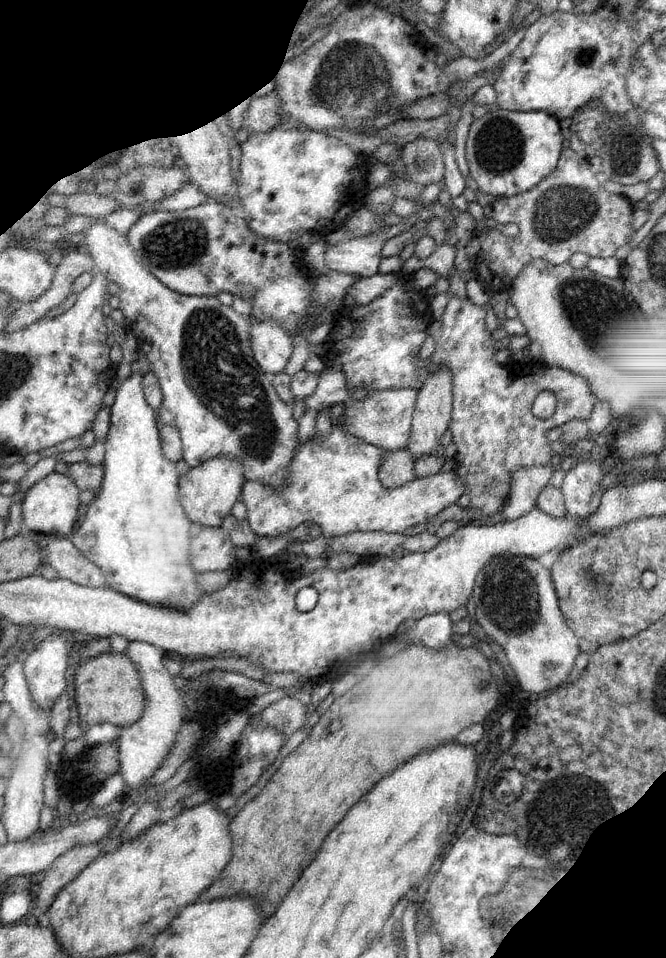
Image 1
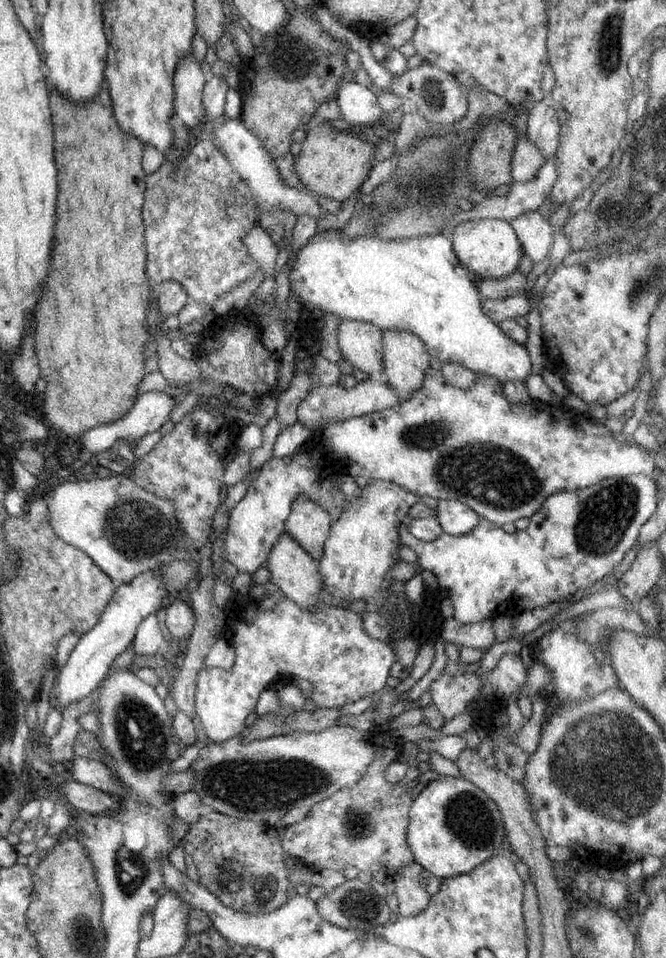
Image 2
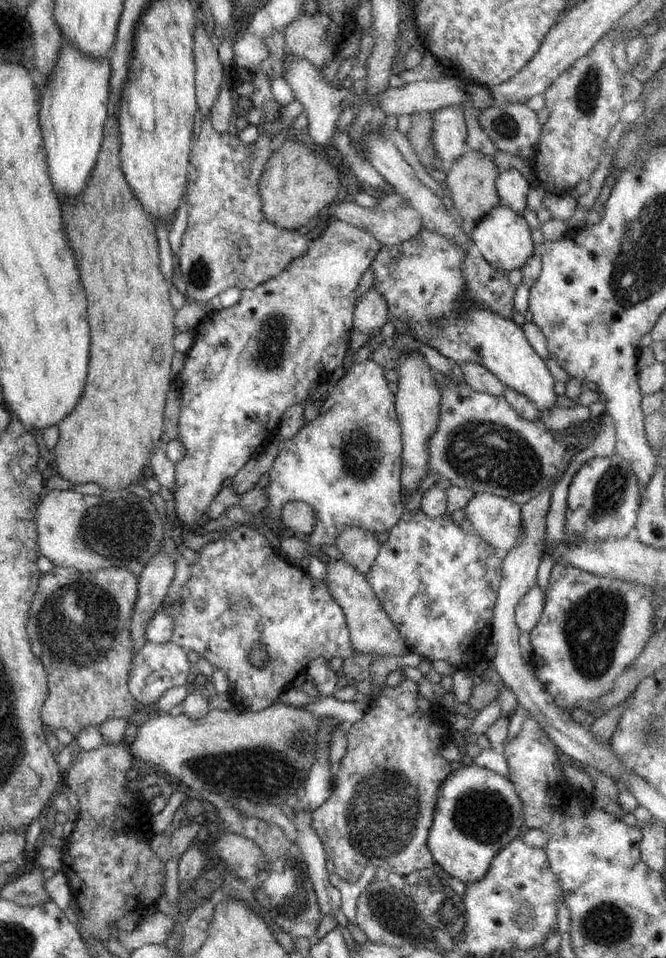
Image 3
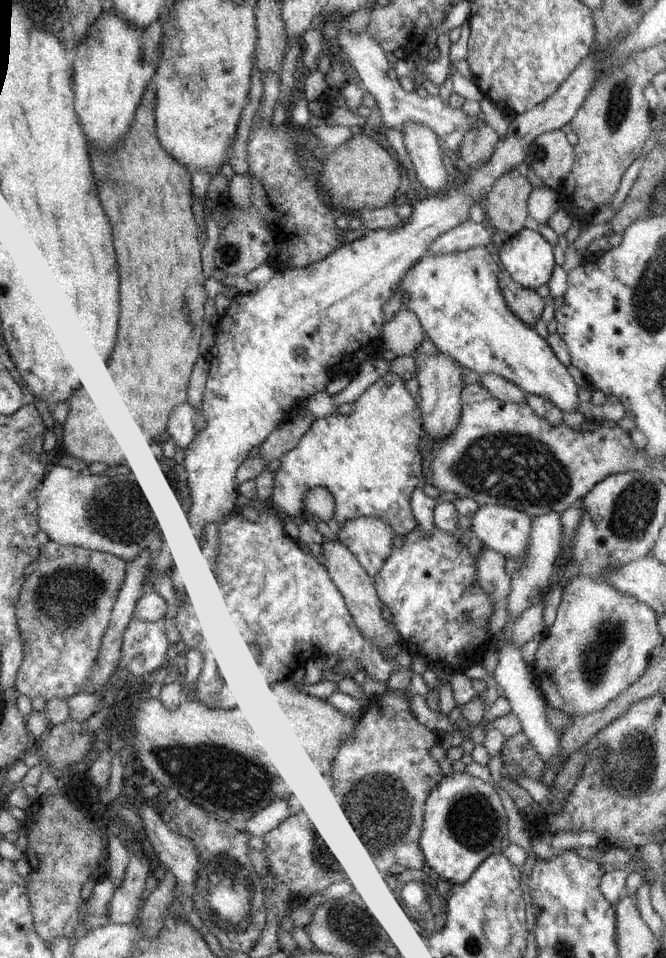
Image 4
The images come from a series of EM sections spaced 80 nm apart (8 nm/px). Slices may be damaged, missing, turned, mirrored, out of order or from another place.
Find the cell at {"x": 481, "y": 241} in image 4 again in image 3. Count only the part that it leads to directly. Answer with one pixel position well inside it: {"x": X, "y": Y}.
{"x": 391, "y": 227}

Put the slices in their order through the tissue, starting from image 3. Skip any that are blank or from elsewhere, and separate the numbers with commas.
3, 4, 1, 2

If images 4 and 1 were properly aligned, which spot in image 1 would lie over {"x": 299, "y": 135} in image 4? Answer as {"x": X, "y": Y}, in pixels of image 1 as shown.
{"x": 136, "y": 760}

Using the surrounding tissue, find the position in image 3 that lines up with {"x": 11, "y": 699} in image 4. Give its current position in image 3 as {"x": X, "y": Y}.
{"x": 36, "y": 732}

